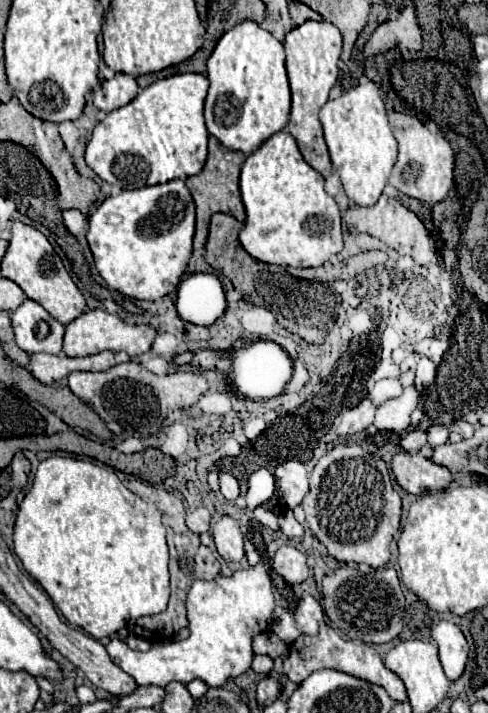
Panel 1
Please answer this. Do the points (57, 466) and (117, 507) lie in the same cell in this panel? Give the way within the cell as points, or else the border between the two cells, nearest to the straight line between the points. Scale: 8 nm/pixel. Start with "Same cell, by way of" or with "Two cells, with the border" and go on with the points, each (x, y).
Same cell, by way of (115, 510)

